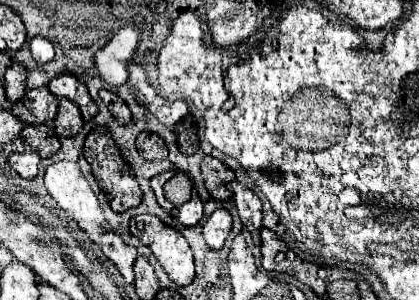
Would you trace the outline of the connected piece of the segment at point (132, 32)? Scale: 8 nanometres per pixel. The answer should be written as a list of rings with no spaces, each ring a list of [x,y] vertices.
[[[125,25],[119,33],[95,55],[95,63],[103,79],[111,85],[123,85],[129,77],[129,63],[137,45],[141,41],[141,27],[139,25]]]

